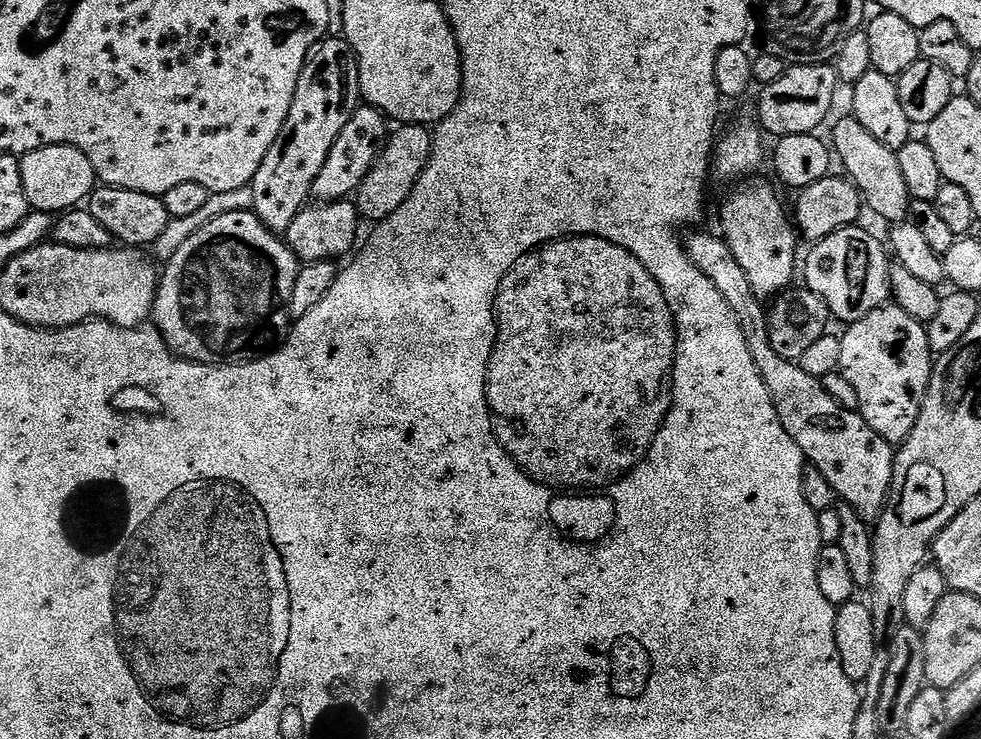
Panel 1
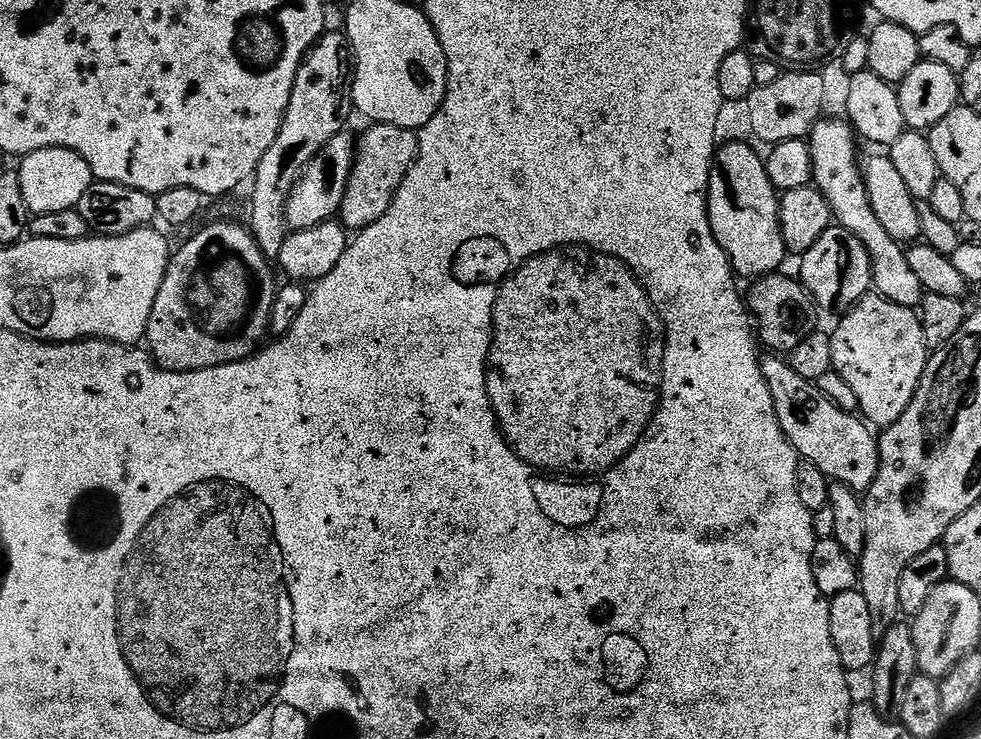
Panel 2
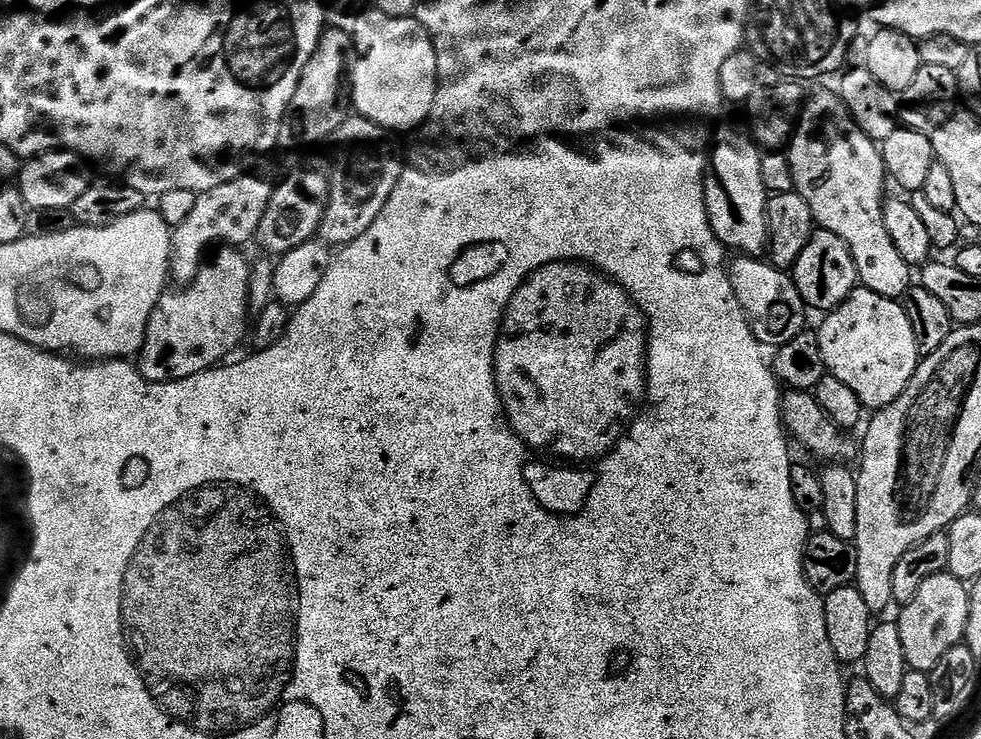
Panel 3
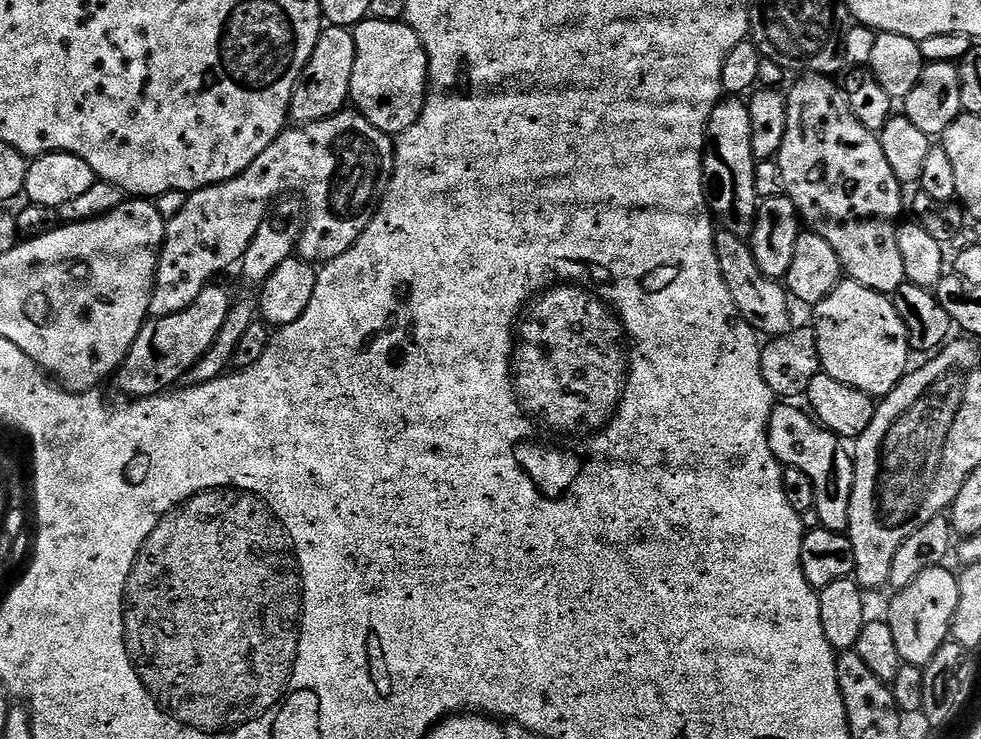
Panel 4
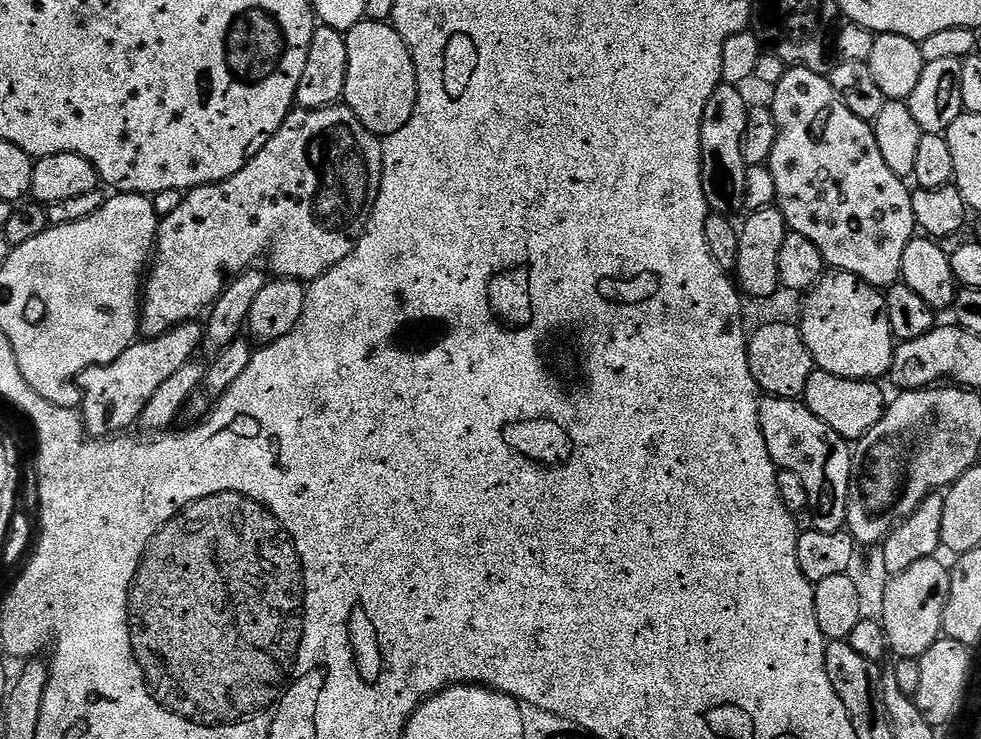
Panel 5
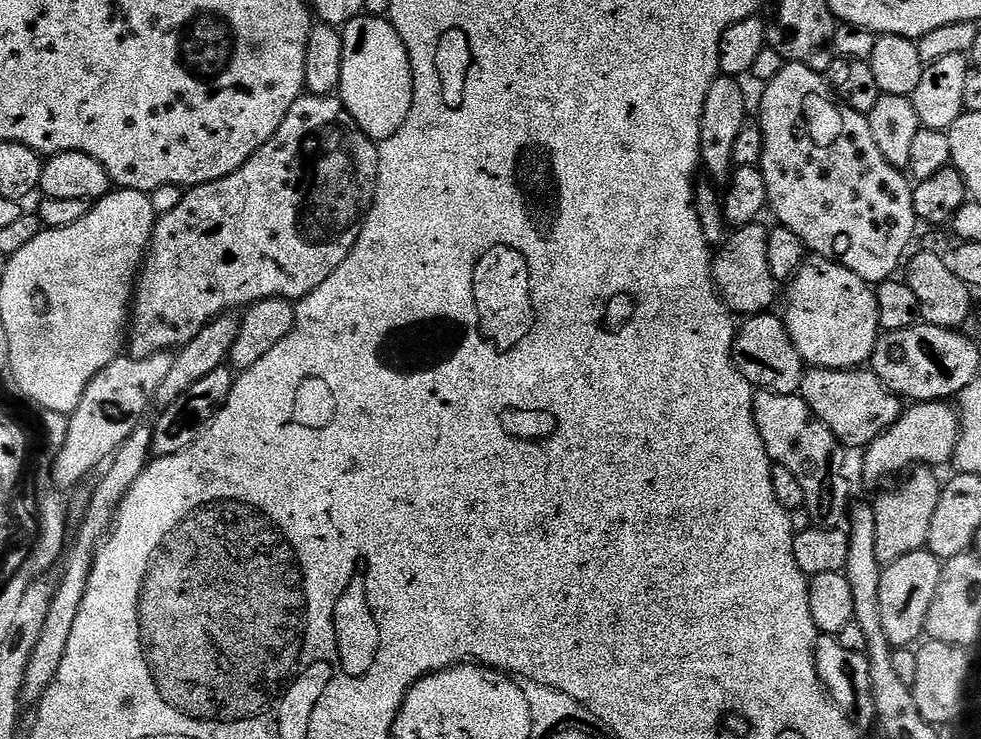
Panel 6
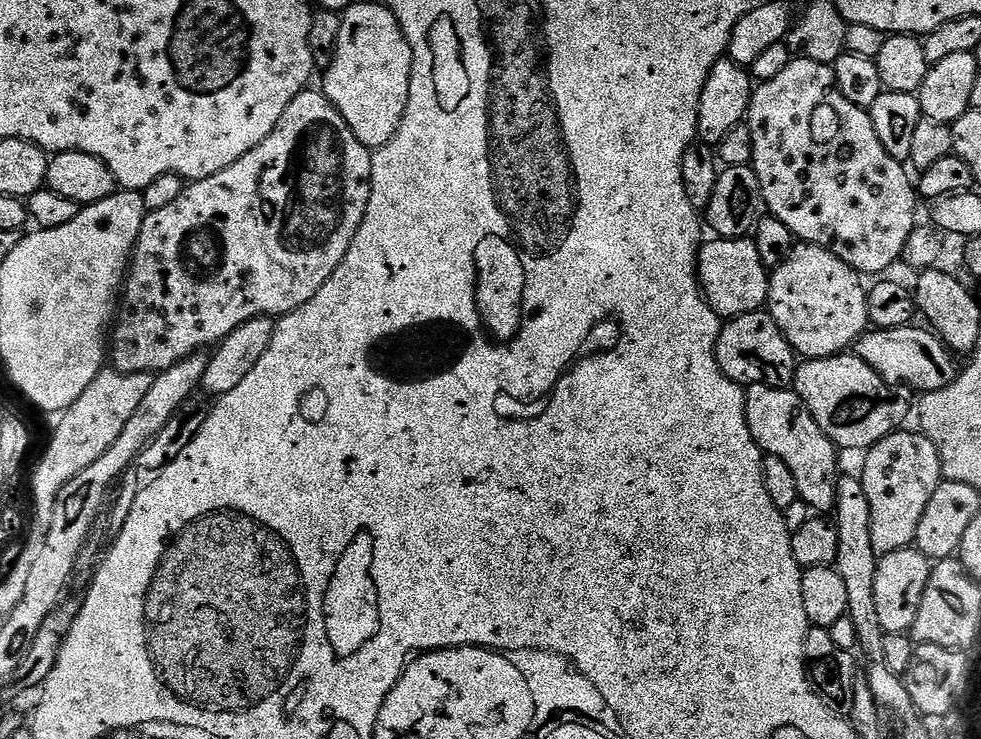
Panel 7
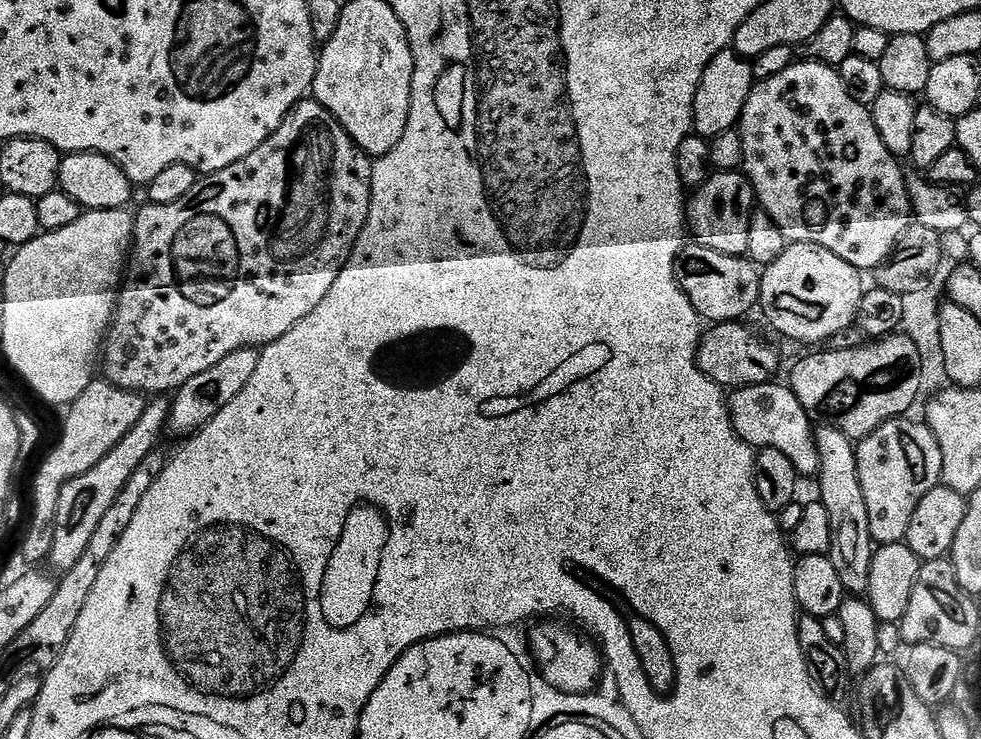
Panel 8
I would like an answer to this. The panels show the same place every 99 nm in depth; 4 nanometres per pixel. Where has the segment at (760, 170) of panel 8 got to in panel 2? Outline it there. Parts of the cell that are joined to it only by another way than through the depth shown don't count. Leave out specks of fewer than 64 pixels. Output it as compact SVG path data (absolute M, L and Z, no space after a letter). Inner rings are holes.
M820 119L806 137L814 162L812 184L819 188L826 202L830 202L835 223L850 234L854 234L862 242L862 246L866 246L872 263L872 282L875 291L898 306L919 309L920 302L926 295L925 288L907 262L907 251L898 241L890 238L890 234L886 234L886 226L878 222L870 206L864 179L860 176L861 157L856 156L858 137L847 119L828 119Z

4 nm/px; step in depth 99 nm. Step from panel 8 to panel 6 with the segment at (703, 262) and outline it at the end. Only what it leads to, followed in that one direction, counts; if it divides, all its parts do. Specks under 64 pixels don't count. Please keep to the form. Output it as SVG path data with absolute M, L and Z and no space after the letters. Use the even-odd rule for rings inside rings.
M753 222L737 227L712 261L712 279L716 282L716 291L733 313L744 318L767 313L771 309L768 307L776 300L778 282L774 274L770 274L770 258L767 254L769 229L762 225Z

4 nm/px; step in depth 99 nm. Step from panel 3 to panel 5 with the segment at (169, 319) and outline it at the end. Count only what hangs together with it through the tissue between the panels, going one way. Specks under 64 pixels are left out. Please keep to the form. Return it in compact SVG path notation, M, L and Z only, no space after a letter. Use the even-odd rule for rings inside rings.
M189 322L179 324L171 328L166 334L161 336L150 336L137 339L136 343L129 346L114 362L103 364L97 368L88 368L80 375L78 381L82 389L82 415L84 426L88 429L89 436L93 438L111 438L117 434L124 434L129 431L131 424L135 425L139 421L142 410L146 410L146 402L162 386L162 382L167 382L177 370L182 370L197 355L200 344L205 343L205 325L200 322Z

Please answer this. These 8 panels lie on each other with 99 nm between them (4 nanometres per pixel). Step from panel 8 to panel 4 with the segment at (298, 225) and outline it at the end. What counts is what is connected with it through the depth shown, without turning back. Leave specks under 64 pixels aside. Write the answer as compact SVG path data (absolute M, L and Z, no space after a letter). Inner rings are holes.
M345 110L334 114L330 118L322 118L318 122L285 127L277 140L266 150L262 150L262 154L258 154L258 158L254 158L254 162L250 162L250 166L246 166L246 170L242 174L238 174L221 184L215 184L209 188L199 188L197 192L191 193L186 206L182 206L182 210L178 210L176 217L167 221L164 230L164 244L160 247L160 261L156 267L156 285L150 298L149 317L169 316L170 314L178 314L178 310L186 310L186 306L190 306L194 302L194 298L198 298L198 294L202 294L202 290L217 279L216 275L219 272L226 271L231 264L232 267L239 265L240 259L246 254L246 250L254 238L254 234L258 234L258 226L262 226L262 218L268 213L269 208L276 203L278 194L295 194L304 201L306 219L304 221L304 233L300 235L300 243L298 245L299 259L309 261L316 266L323 266L329 260L346 254L346 250L350 250L350 246L354 246L354 242L358 242L358 238L364 233L366 226L370 226L370 222L376 213L376 207L384 197L384 192L388 188L388 183L392 177L395 157L393 137L389 136L387 132L378 130L365 116L361 116L355 110Z

